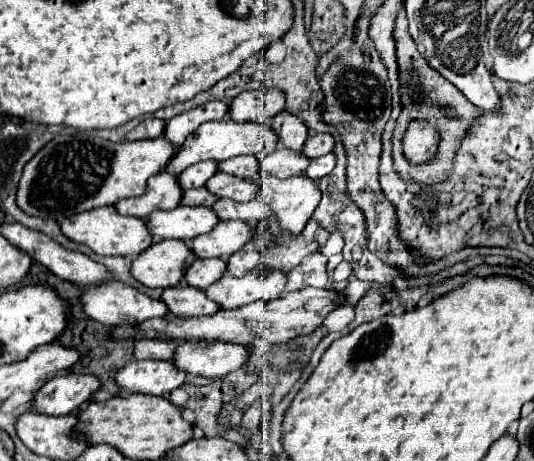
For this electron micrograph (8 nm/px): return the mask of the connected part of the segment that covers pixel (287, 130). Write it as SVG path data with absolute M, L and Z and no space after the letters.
M281 112L273 118L271 128L277 132L279 142L289 148L289 150L301 150L305 140L307 140L307 128L301 122L301 118L289 114L289 112Z

